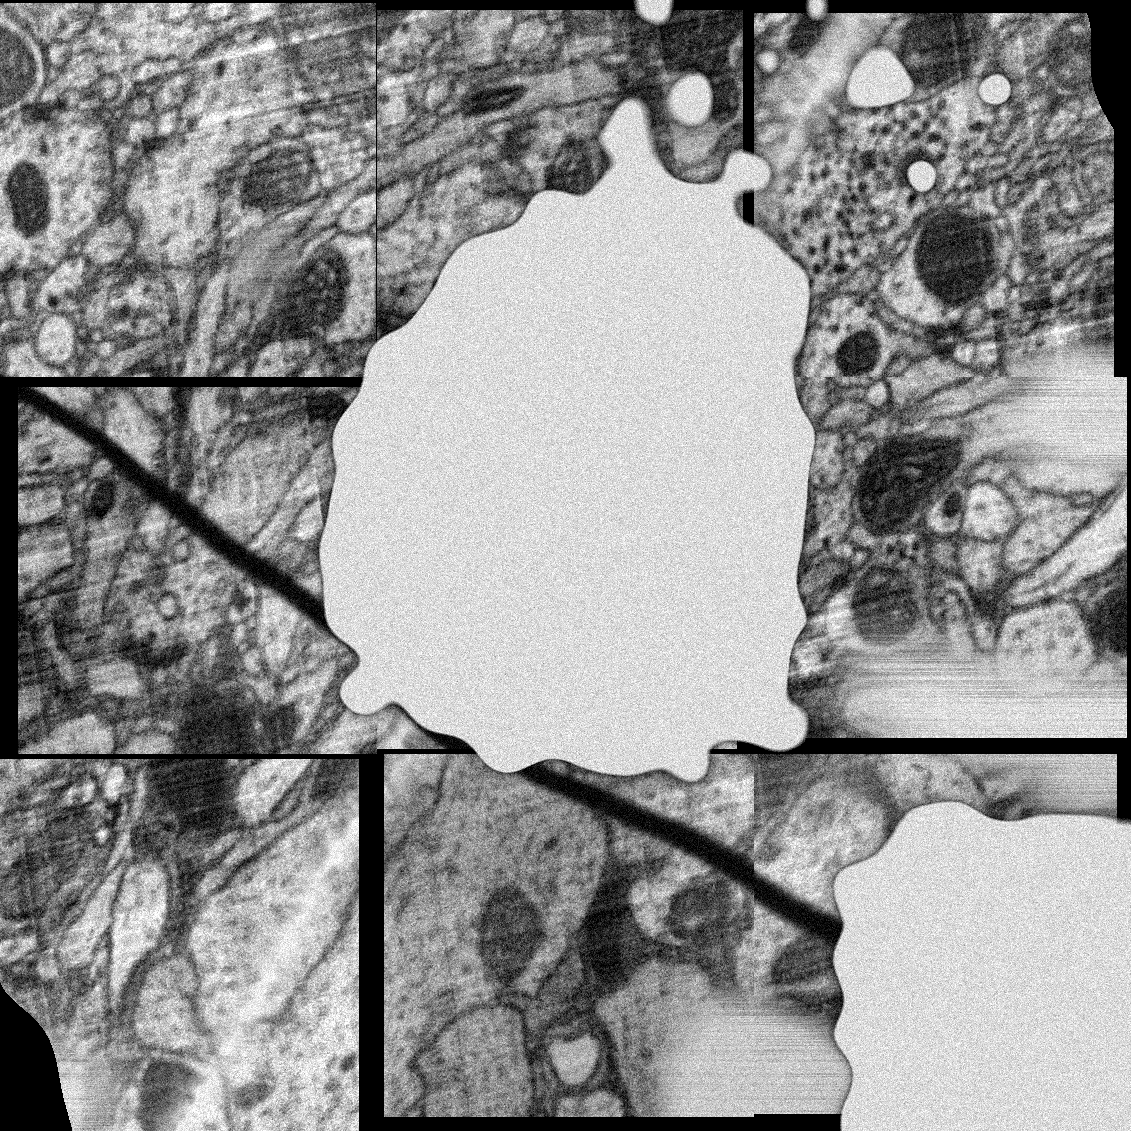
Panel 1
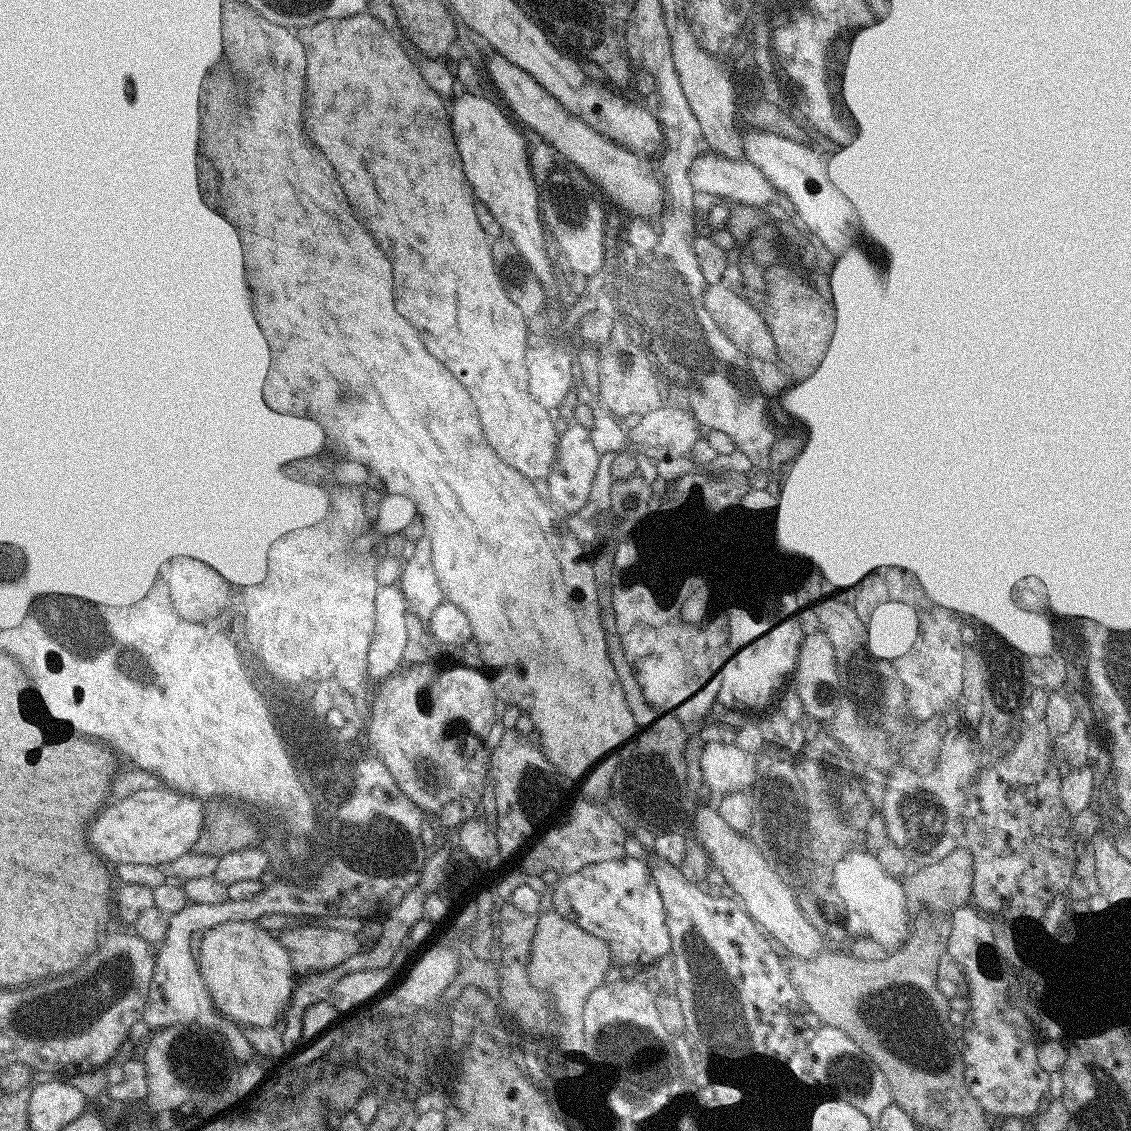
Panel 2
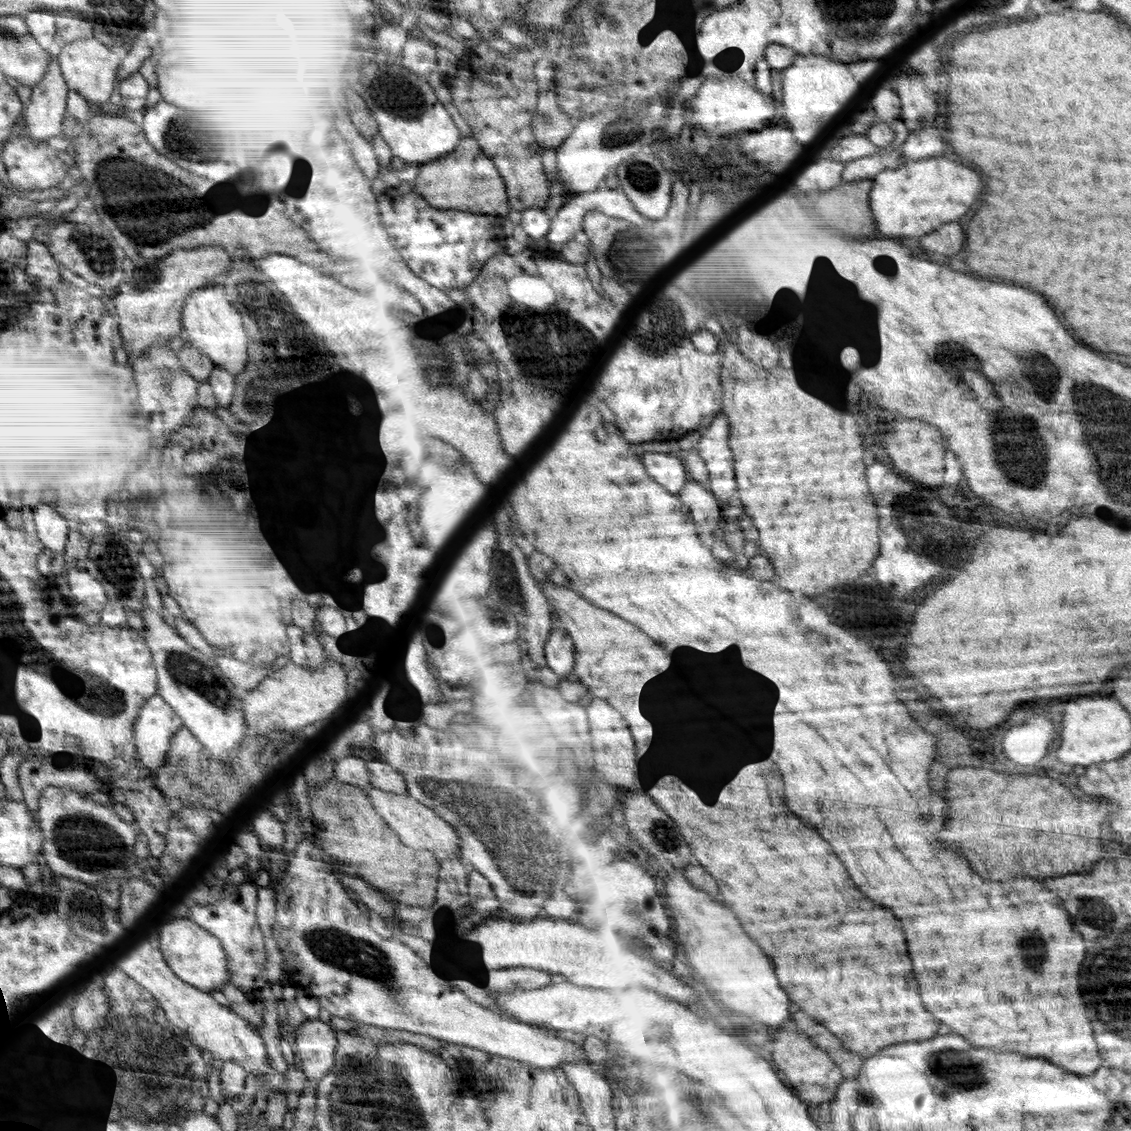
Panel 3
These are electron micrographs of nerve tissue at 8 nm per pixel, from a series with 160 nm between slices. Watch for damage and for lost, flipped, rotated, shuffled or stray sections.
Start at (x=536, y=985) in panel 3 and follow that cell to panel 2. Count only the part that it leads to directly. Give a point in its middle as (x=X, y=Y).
(x=740, y=182)

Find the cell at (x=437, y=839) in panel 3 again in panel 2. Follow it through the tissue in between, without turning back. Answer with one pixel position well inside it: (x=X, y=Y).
(x=731, y=312)

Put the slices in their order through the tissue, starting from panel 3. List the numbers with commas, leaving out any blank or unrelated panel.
3, 2, 1

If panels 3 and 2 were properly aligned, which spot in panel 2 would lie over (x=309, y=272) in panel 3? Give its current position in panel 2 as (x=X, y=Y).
(x=760, y=921)

